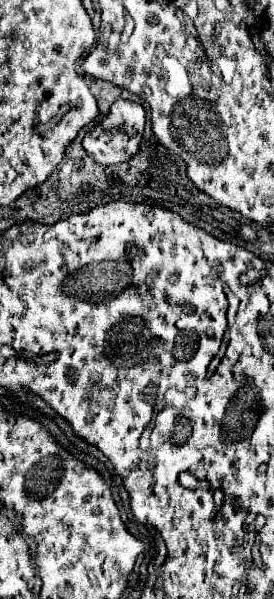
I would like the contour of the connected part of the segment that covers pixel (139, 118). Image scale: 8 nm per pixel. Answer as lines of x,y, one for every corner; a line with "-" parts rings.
118,98
116,102
112,102
108,114
96,124
92,126
82,140
84,150
102,166
114,166
114,164
122,164
128,158
132,158
142,142
142,132
144,132
144,124
146,124
146,112
142,108
142,104
138,102
130,102
130,100
122,100

